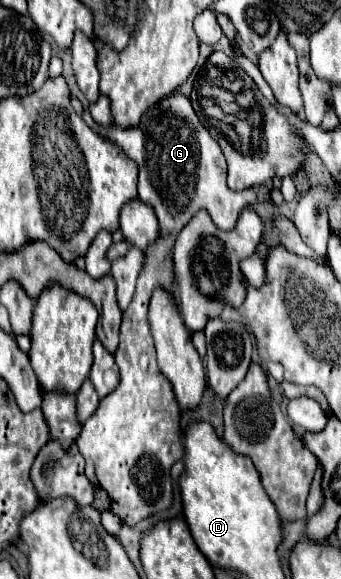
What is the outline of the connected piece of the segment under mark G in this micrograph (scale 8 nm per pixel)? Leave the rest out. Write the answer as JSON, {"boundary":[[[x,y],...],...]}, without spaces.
{"boundary":[[[173,94],[151,106],[139,126],[135,128],[111,128],[105,130],[93,122],[88,107],[84,106],[83,120],[94,131],[107,136],[109,142],[117,144],[139,168],[139,200],[155,208],[159,228],[163,234],[179,234],[179,230],[205,208],[215,226],[231,230],[239,212],[255,204],[257,196],[253,188],[235,192],[227,186],[225,158],[219,144],[199,122],[187,96]]]}

